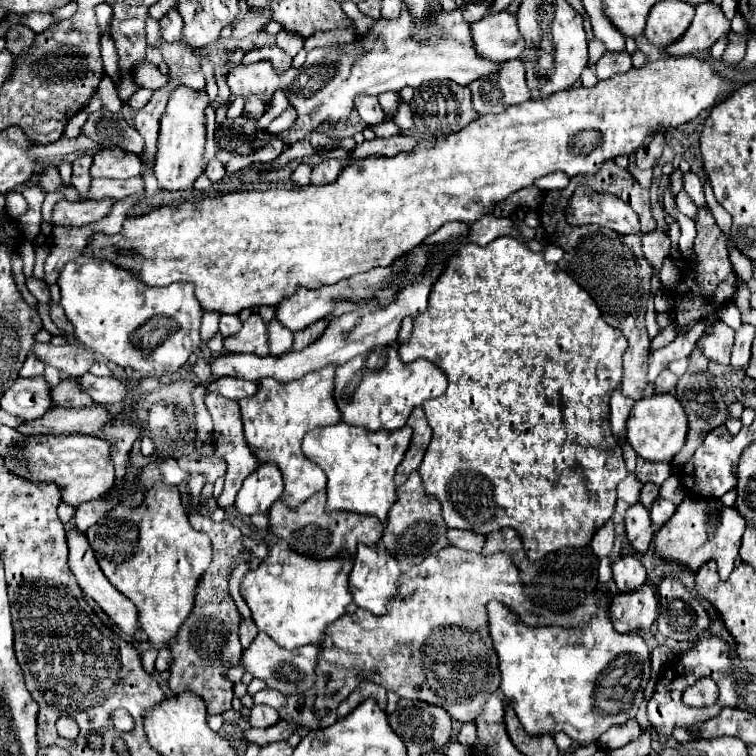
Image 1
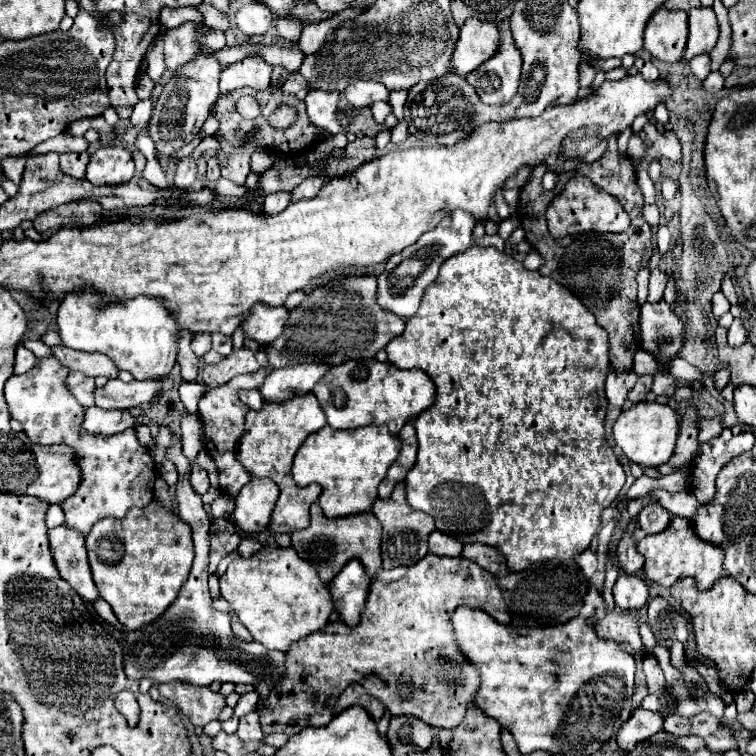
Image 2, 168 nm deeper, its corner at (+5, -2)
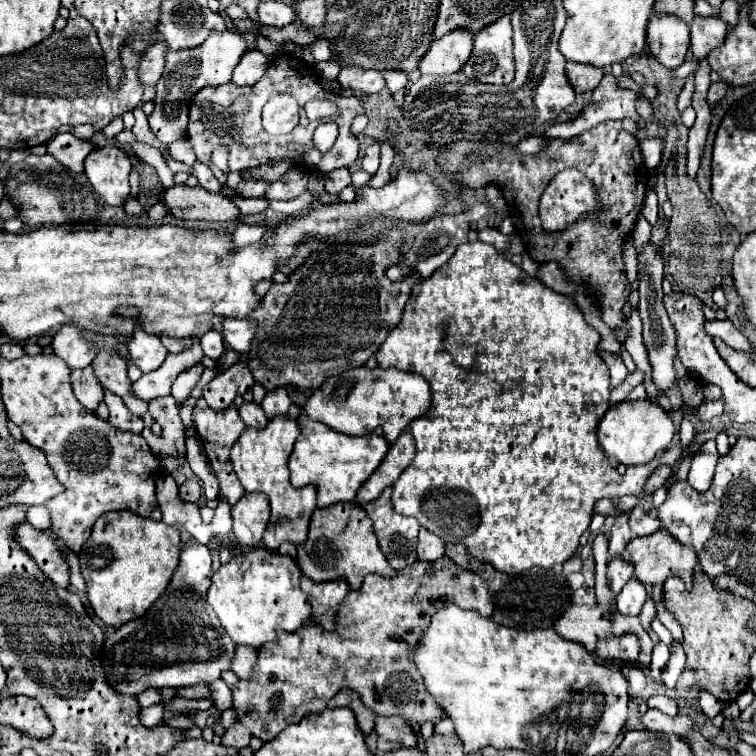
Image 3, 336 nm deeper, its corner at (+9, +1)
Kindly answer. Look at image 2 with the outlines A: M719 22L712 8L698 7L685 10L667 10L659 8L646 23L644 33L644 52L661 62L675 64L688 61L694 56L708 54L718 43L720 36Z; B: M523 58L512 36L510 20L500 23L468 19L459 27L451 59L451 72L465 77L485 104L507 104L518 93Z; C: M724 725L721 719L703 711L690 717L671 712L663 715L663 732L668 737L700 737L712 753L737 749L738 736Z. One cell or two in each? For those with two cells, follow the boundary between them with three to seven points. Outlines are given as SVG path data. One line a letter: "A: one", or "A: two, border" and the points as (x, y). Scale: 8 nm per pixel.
A: two, border (687, 11), (688, 34), (683, 52), (683, 60)
B: two, border (497, 23), (499, 41), (495, 53), (465, 77)
C: one

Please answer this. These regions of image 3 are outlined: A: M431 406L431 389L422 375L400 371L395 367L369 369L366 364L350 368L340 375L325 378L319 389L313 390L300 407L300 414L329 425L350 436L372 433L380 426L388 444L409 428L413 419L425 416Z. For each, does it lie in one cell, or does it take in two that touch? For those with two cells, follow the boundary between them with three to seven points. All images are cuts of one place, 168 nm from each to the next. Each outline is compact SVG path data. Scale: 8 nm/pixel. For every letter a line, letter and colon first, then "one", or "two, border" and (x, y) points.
A: one

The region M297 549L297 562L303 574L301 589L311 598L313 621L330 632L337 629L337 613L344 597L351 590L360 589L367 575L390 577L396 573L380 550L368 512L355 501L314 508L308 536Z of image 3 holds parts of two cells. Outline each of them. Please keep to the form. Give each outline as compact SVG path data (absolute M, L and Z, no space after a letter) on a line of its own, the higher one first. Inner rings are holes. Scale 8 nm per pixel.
M355 501L314 508L308 536L304 543L297 545L297 549L299 569L303 576L315 582L343 578L348 581L351 590L355 590L360 589L369 574L390 577L396 573L380 550L368 512Z
M301 577L301 589L311 598L313 621L333 632L337 629L337 613L342 601L351 591L346 579L315 582Z

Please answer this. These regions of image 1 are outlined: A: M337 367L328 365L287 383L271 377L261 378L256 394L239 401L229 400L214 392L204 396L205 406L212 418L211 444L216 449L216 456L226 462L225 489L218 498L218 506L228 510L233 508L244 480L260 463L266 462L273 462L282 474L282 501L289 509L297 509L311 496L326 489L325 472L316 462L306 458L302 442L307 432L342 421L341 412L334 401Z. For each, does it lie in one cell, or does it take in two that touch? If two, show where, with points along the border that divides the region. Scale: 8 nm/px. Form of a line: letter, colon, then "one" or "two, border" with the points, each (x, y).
A: two, border (238, 401), (245, 443), (260, 462)

